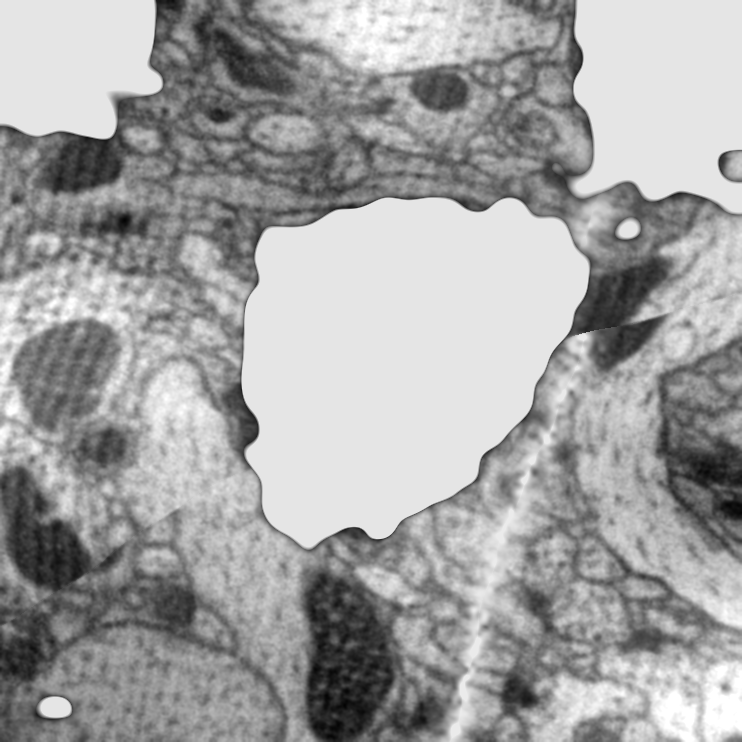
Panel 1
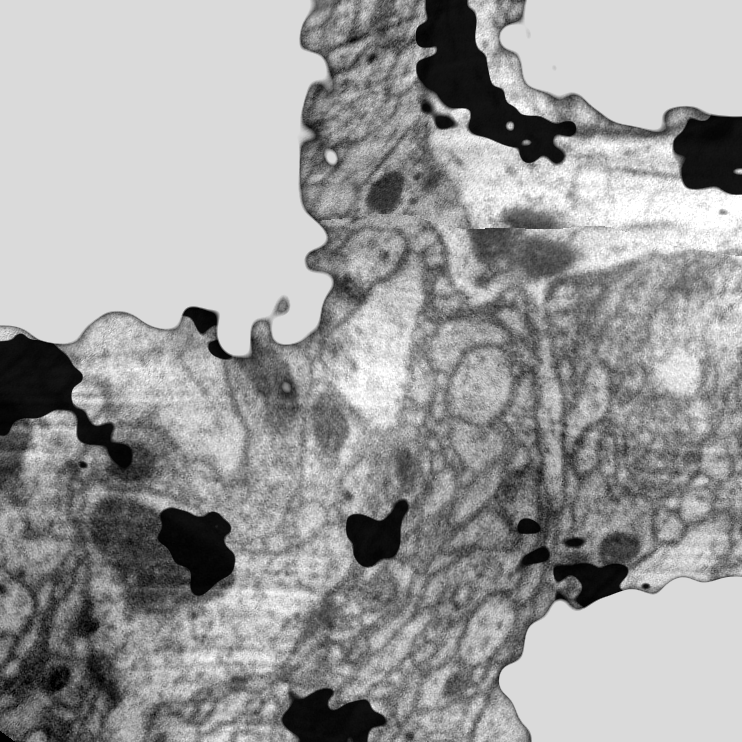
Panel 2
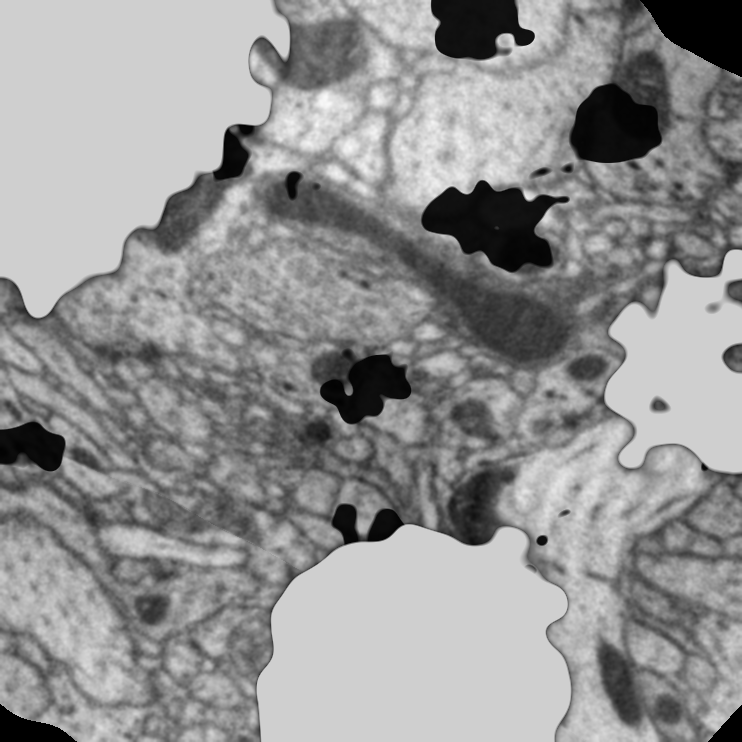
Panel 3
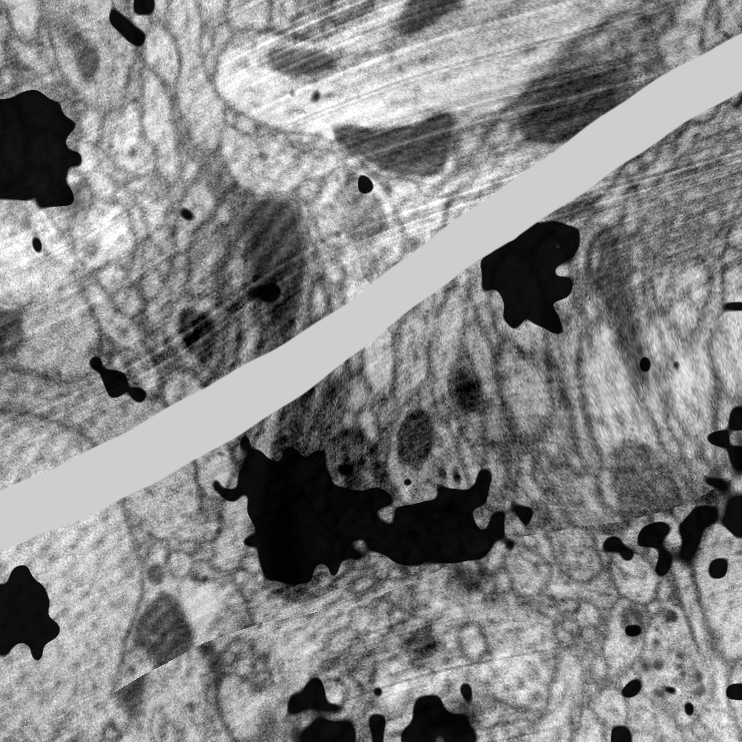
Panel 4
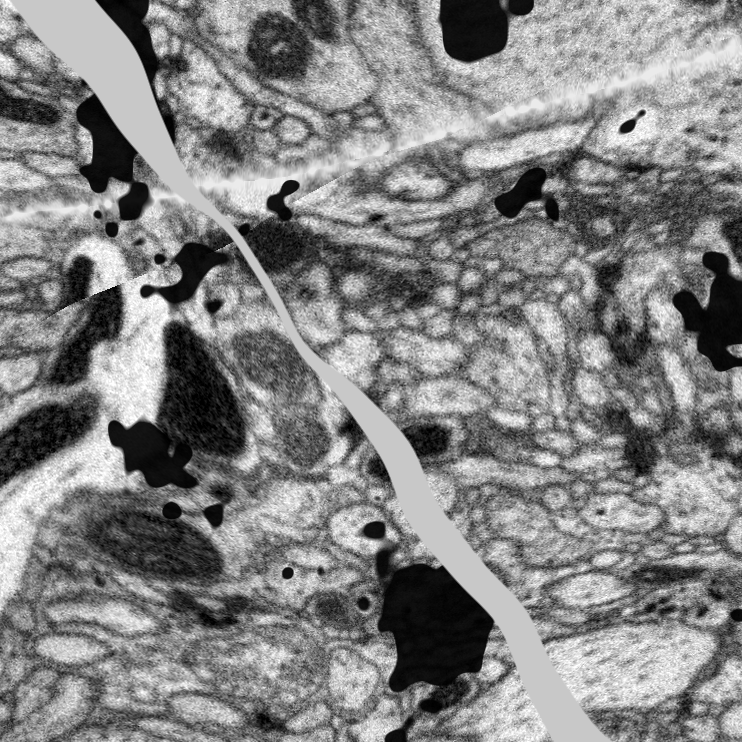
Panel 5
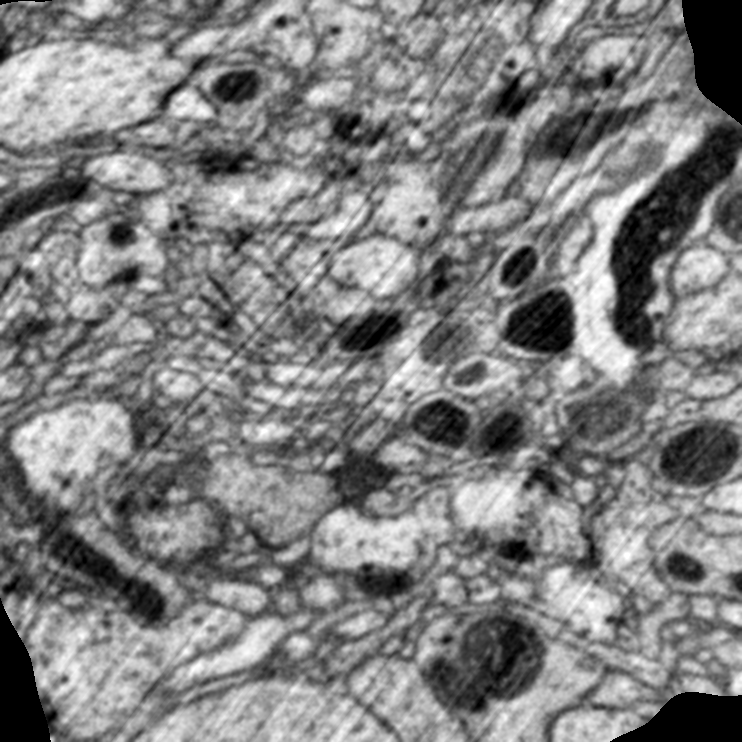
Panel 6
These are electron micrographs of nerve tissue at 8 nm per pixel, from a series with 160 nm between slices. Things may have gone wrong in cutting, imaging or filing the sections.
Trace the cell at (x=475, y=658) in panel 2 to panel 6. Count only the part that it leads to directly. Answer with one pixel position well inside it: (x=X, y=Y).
(x=123, y=171)

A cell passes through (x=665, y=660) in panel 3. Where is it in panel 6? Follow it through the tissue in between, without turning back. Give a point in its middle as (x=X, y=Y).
(x=700, y=267)

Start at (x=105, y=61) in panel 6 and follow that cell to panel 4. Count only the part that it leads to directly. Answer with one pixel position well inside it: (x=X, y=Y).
(x=740, y=566)

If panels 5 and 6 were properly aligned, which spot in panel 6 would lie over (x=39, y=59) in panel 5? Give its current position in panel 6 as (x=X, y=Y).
(x=715, y=639)

